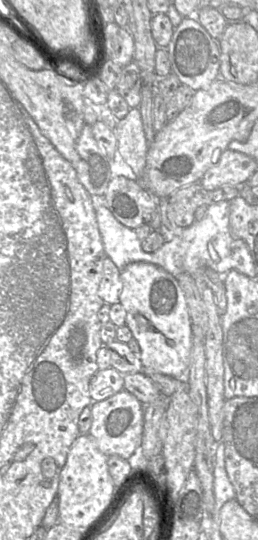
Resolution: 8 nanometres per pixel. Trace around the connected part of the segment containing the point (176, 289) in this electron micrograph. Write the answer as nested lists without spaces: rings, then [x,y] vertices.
[[[134,262],[120,271],[120,278],[122,290],[119,303],[126,311],[126,325],[140,346],[140,361],[144,369],[187,383],[186,371],[189,367],[193,333],[185,296],[176,277],[154,264]]]

